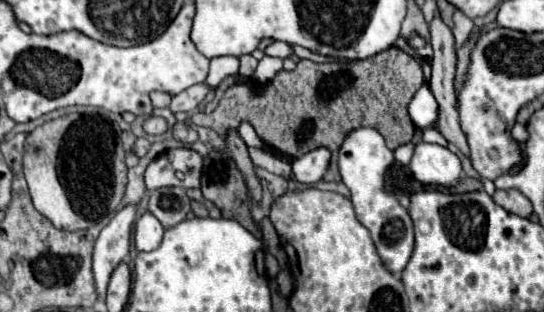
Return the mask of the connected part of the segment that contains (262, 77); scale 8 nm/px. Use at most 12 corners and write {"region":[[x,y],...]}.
{"region":[[263,57],[251,75],[265,85],[283,69],[283,59]]}

